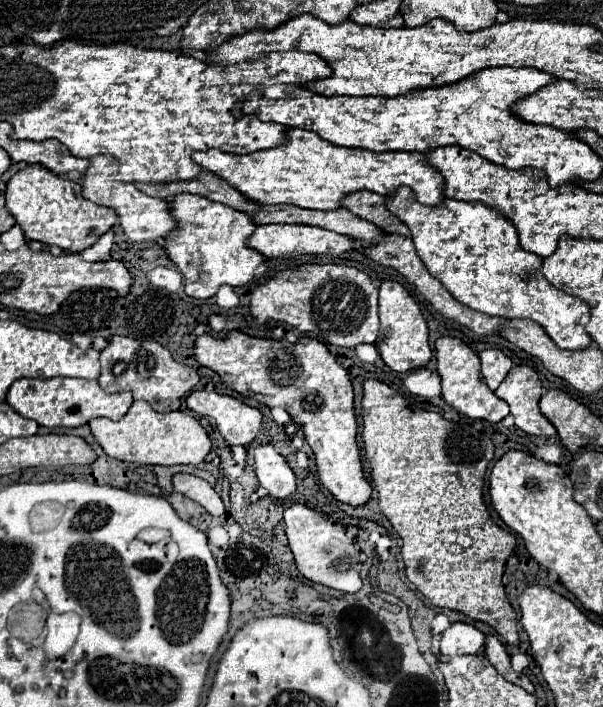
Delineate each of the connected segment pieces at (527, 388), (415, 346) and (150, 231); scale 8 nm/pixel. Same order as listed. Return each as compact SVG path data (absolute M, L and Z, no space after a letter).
M514 366L498 386L496 396L508 402L514 424L520 430L532 436L556 436L556 428L542 416L538 408L542 384L530 366Z
M384 280L380 284L380 334L376 348L384 364L390 366L394 372L402 374L416 368L424 368L432 358L426 320L410 292L400 282L394 280Z
M106 156L90 158L90 164L88 164L86 172L82 174L82 182L80 182L82 196L86 200L92 200L94 204L114 208L118 218L120 218L120 226L122 226L124 234L132 242L158 242L166 234L170 234L174 230L176 222L174 222L172 214L170 214L168 202L142 194L140 190L136 190L134 184L118 182L114 178L114 170L118 170L118 166L114 166L114 158L106 158Z

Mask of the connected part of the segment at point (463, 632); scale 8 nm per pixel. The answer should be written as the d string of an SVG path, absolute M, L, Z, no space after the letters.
M456 622L442 634L440 650L442 654L448 654L448 656L460 656L460 654L474 656L484 648L484 642L486 642L486 636L478 628L464 622Z

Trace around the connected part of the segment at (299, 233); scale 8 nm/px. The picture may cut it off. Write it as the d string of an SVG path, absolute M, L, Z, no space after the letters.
M266 224L254 230L254 234L246 240L246 246L266 258L296 258L300 254L342 254L352 250L352 240L336 232L326 232L324 228L304 224Z

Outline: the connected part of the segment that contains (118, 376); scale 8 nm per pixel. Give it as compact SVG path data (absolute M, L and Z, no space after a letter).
M114 336L110 344L100 352L102 374L98 378L102 390L106 392L124 392L130 390L134 400L148 402L156 412L172 412L180 408L180 400L190 392L200 376L194 368L184 366L172 358L168 348L158 342L140 342L126 336Z

